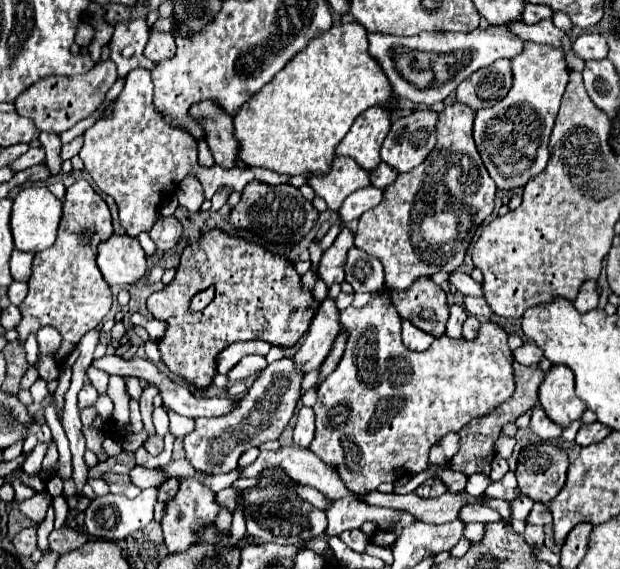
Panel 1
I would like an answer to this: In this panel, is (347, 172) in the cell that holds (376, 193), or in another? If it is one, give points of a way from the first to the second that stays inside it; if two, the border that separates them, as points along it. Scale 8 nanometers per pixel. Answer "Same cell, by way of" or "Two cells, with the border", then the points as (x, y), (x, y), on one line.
Two cells, with the border (337, 211), (342, 207), (342, 204), (350, 197), (350, 194), (353, 194), (354, 192), (367, 188), (369, 185), (371, 185)

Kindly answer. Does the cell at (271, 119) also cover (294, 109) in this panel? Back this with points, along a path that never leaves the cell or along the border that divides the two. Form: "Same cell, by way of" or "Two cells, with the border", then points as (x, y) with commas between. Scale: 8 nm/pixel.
Same cell, by way of (284, 116)

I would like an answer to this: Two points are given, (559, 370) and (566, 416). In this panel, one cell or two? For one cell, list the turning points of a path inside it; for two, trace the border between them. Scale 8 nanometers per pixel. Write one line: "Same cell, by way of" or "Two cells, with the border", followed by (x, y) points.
Same cell, by way of (560, 412)

